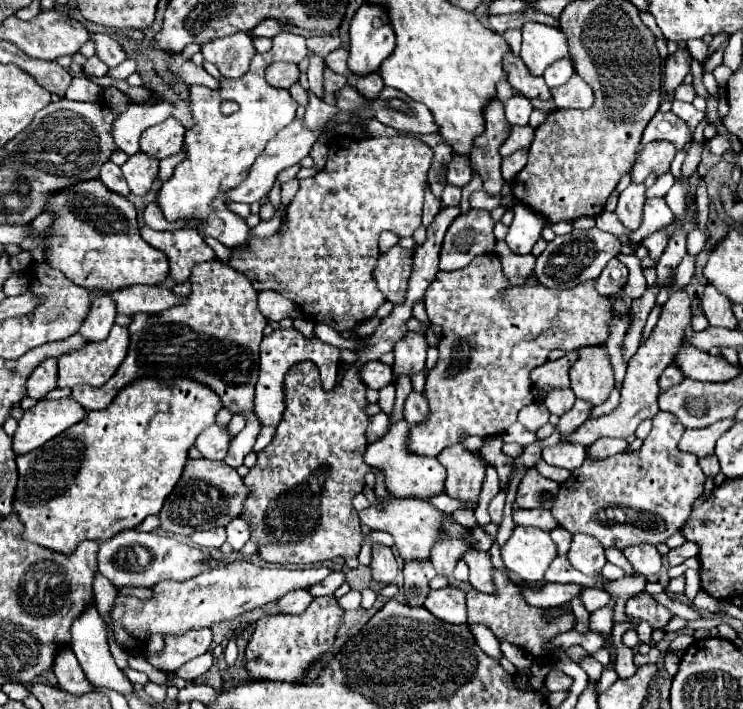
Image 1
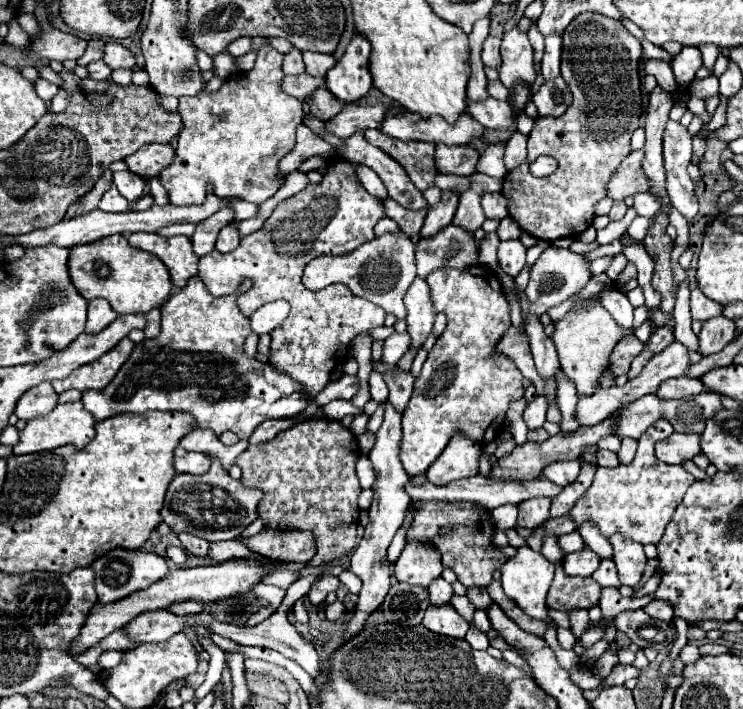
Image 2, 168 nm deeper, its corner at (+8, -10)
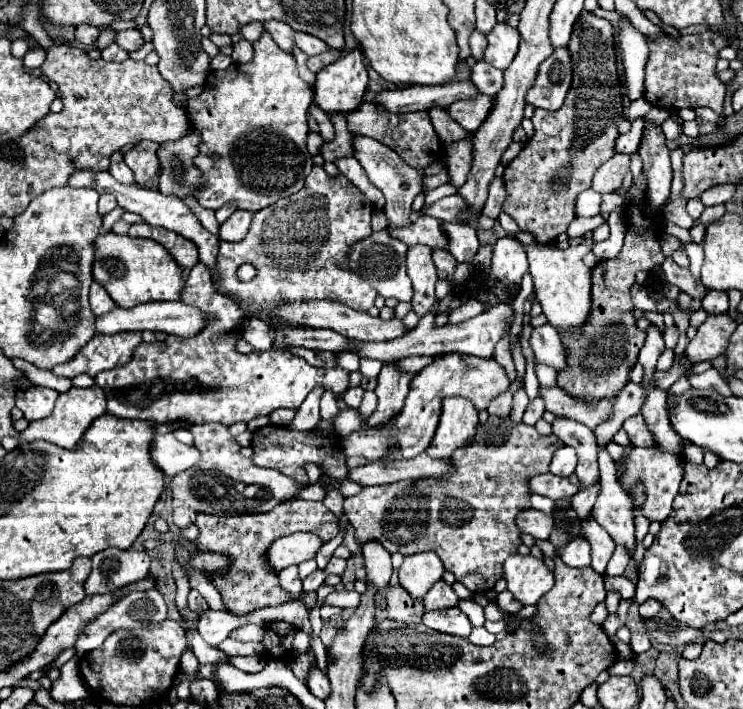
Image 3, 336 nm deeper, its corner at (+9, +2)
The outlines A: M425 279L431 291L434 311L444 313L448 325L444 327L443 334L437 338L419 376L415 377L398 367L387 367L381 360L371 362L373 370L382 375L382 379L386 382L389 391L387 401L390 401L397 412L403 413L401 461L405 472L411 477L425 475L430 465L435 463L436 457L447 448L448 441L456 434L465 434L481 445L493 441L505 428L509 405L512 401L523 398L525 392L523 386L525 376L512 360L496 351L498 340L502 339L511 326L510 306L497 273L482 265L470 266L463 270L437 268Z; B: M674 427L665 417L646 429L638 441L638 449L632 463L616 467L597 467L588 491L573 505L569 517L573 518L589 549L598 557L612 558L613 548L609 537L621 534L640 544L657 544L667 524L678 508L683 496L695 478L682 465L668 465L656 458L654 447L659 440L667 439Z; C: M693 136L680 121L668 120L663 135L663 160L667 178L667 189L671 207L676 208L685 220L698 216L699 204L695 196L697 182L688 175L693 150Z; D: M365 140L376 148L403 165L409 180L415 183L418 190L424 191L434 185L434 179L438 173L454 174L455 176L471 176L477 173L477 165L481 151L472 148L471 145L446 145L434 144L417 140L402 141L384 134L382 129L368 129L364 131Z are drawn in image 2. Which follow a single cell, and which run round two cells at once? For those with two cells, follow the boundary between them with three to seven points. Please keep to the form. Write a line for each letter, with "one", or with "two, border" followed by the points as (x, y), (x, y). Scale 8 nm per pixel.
A: two, border (415, 377), (411, 396), (403, 412)
B: two, border (578, 528), (584, 522), (591, 521), (602, 534), (608, 537)
C: one
D: two, border (435, 144), (434, 165), (438, 172)

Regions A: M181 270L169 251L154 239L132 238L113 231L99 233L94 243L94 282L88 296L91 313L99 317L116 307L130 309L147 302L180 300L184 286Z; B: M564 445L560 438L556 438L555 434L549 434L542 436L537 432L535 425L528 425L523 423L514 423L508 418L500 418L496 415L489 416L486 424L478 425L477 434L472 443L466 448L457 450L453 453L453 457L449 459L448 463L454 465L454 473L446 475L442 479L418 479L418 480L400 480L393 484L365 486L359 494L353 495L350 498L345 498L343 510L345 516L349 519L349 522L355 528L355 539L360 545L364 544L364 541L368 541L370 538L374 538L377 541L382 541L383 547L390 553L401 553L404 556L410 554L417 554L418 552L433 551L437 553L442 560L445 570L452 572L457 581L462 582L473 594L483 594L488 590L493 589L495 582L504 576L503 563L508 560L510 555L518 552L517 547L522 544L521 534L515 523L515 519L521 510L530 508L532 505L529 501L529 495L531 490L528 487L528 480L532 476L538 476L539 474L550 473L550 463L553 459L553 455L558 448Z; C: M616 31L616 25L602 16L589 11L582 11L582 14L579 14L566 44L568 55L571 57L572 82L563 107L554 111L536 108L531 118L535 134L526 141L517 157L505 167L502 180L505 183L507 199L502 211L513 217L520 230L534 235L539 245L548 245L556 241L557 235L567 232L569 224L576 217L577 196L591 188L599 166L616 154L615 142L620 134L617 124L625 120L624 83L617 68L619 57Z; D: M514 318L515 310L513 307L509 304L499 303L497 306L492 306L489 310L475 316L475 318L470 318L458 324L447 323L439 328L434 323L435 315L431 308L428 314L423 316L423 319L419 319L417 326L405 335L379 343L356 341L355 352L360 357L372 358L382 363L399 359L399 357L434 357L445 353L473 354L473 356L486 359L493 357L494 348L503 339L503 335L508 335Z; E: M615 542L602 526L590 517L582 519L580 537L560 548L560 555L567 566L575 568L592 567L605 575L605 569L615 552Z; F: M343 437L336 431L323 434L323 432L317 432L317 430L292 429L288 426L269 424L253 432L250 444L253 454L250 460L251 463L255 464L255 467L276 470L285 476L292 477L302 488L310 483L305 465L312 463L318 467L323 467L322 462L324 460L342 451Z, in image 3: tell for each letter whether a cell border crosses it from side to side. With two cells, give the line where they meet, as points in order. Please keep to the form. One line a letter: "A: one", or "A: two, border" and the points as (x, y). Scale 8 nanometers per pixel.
A: two, border (94, 282), (98, 282), (104, 288), (117, 306)
B: one
C: one
D: one
E: two, border (580, 537), (590, 546), (590, 566)
F: one

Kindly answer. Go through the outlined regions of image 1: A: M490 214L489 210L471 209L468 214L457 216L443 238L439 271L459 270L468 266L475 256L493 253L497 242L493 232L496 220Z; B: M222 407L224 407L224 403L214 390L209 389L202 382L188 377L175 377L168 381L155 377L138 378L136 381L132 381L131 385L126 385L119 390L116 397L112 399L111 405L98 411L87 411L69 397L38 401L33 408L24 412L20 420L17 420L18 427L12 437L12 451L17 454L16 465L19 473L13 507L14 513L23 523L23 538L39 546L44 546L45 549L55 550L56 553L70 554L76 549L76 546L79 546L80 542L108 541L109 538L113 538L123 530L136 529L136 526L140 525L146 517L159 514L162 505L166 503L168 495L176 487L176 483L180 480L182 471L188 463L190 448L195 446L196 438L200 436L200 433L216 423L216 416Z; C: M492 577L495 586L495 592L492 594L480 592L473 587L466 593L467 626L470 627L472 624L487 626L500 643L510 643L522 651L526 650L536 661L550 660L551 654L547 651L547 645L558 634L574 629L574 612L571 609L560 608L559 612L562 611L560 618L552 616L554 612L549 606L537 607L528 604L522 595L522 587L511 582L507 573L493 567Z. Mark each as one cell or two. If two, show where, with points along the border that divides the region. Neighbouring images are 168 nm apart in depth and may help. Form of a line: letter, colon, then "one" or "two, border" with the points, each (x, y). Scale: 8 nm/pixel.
A: one
B: two, border (87, 411), (82, 419), (36, 449), (17, 455)
C: one

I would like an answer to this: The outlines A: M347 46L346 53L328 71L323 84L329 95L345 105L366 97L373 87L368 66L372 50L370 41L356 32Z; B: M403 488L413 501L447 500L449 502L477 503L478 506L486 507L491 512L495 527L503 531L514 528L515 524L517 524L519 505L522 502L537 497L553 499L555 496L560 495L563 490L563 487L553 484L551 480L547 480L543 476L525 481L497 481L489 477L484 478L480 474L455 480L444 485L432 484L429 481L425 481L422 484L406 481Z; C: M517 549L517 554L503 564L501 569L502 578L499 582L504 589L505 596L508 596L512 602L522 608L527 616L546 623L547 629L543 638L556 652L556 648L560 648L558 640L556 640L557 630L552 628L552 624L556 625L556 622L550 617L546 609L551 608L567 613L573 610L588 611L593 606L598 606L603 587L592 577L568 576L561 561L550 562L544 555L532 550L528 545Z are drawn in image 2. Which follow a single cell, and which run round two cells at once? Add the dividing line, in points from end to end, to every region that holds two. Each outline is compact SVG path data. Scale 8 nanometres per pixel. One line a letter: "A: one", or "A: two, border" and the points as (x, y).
A: one
B: two, border (518, 505), (516, 503), (505, 503), (490, 511)
C: two, border (555, 563), (553, 579), (545, 598), (545, 605), (547, 607)

